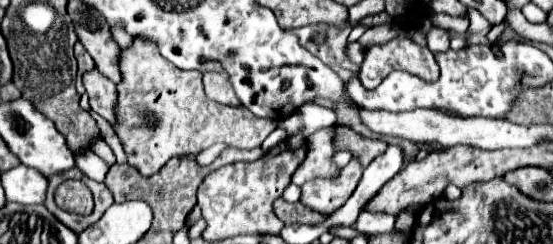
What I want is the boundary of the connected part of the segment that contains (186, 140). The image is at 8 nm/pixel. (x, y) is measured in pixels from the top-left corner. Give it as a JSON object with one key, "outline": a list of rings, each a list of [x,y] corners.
{"outline":[[[136,37],[128,49],[120,51],[120,73],[122,81],[116,85],[118,101],[116,101],[116,125],[114,131],[124,145],[126,161],[140,171],[142,177],[150,177],[164,167],[170,157],[186,157],[204,151],[214,143],[226,143],[236,149],[254,149],[264,143],[264,139],[278,127],[278,121],[254,117],[246,107],[228,107],[216,101],[210,101],[204,95],[202,73],[198,71],[182,71],[170,61],[166,61],[154,41],[142,41]]]}

